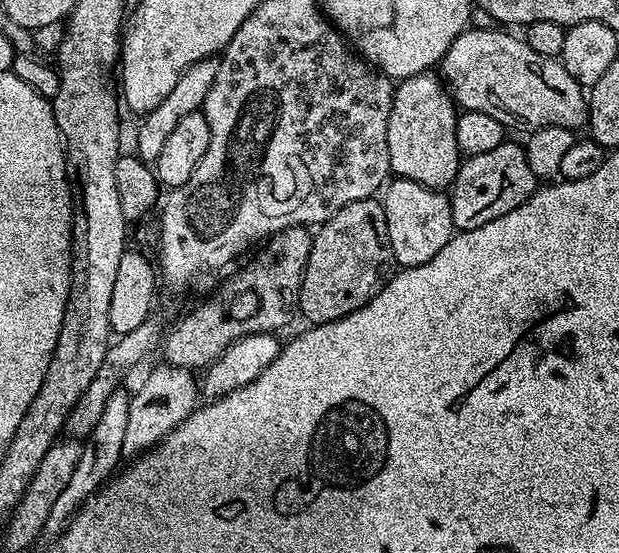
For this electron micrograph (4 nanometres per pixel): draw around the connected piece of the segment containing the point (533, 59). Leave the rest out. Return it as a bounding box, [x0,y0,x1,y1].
[441,27,588,130]

